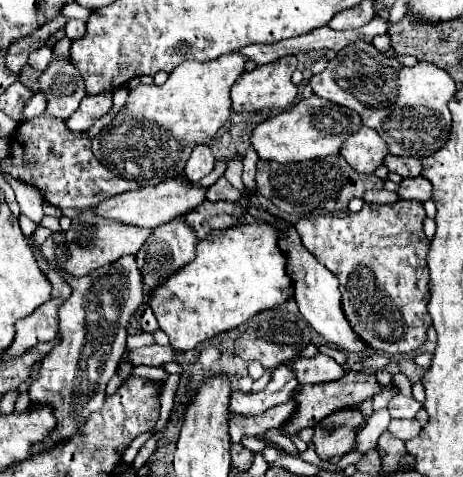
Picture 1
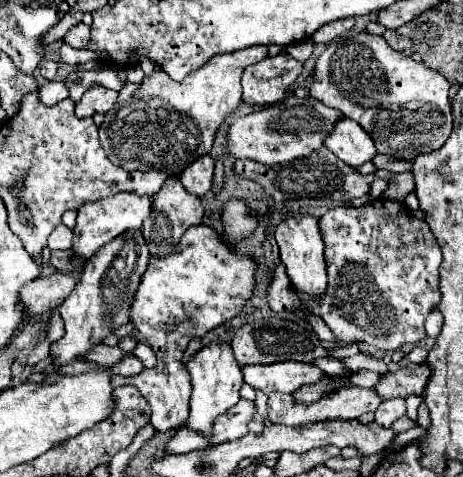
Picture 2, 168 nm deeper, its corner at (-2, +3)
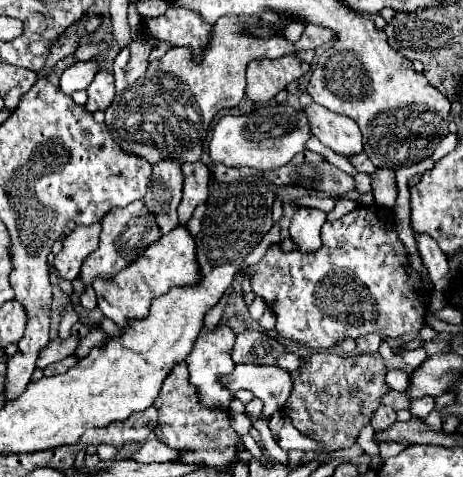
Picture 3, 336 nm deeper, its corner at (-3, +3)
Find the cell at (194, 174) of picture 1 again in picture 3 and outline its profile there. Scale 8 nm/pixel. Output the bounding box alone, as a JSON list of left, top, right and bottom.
[177,162,211,226]

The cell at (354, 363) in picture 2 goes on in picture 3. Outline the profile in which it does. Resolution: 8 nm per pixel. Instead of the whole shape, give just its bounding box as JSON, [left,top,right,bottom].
[231,330,283,364]

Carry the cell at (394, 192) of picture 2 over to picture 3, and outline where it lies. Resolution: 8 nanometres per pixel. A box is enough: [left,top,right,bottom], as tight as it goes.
[371,168,397,210]

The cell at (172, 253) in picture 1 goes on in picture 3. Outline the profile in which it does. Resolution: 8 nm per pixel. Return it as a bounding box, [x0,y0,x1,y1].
[145,160,183,234]

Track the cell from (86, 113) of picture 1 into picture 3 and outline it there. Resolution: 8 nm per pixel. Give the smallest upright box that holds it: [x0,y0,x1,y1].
[85,70,115,110]

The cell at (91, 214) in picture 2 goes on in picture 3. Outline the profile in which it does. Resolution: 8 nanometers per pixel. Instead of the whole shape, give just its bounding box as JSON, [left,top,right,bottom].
[51,222,99,282]

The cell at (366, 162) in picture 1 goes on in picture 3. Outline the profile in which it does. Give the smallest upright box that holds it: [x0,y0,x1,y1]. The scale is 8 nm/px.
[303,104,363,156]

